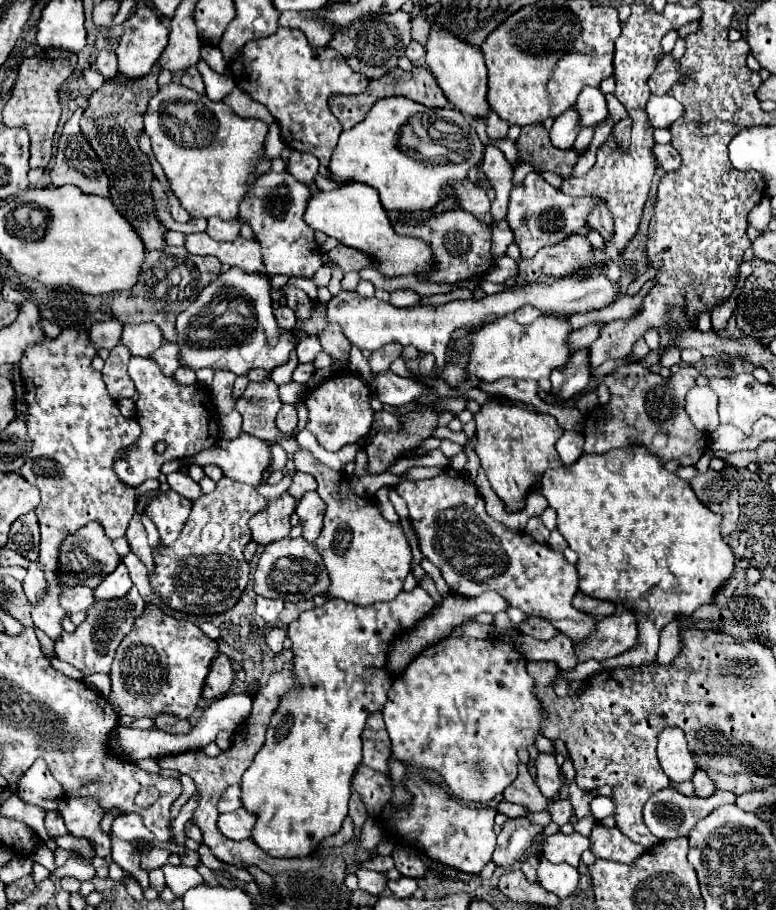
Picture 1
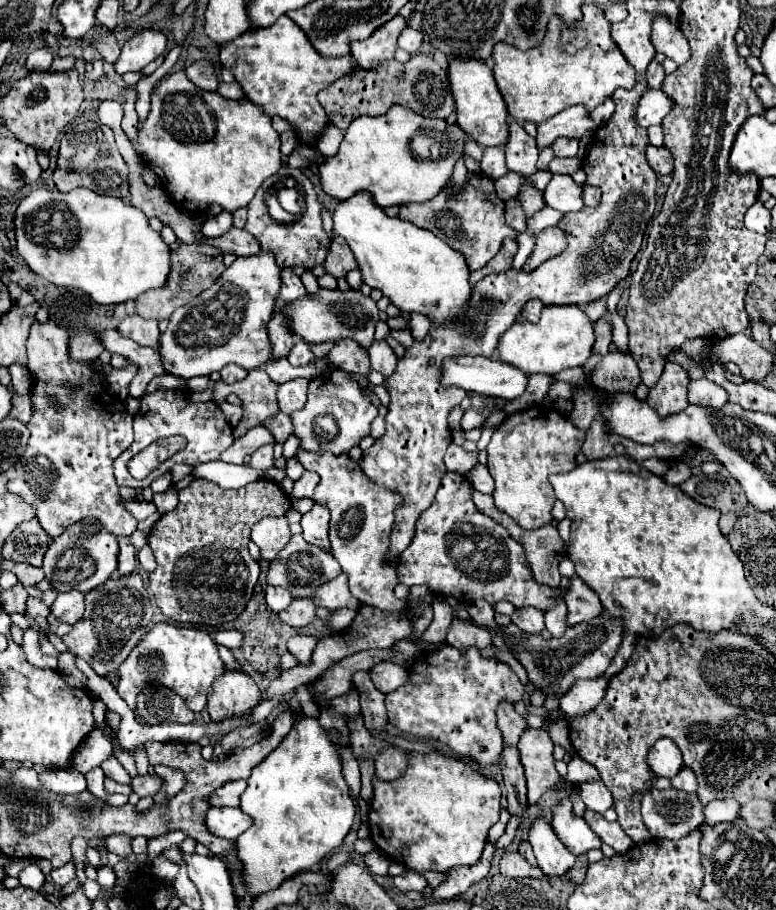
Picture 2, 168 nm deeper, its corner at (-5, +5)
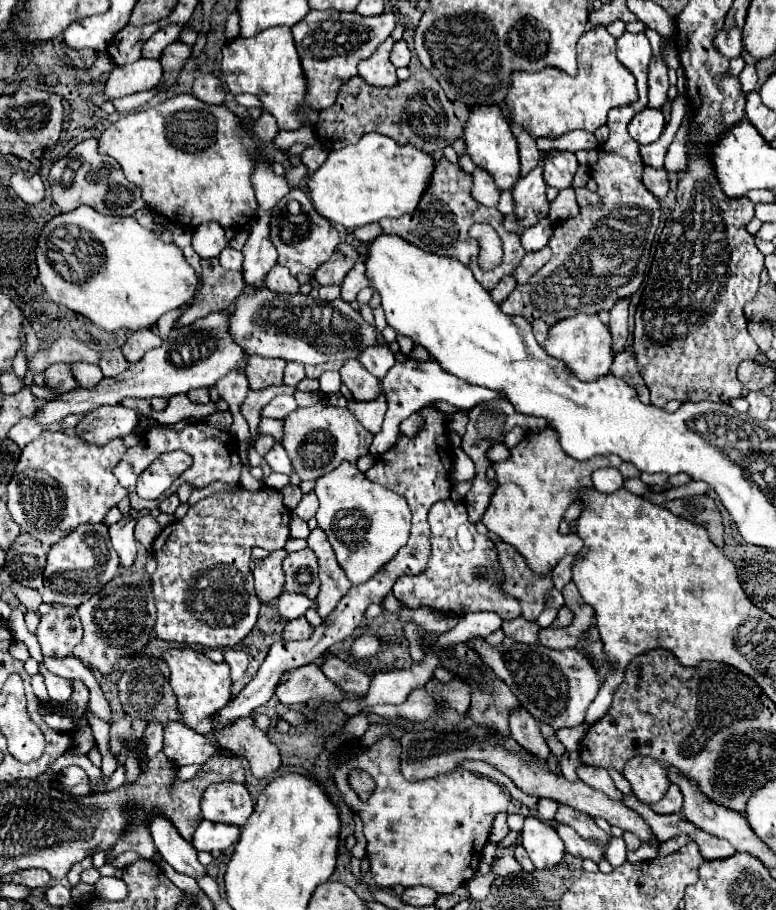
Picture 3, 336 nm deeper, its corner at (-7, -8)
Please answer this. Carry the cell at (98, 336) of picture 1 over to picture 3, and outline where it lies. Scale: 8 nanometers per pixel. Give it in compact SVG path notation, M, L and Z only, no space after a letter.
M64 362L48 366L46 376L48 376L48 386L56 388L60 392L68 392L68 390L72 390L72 388L78 386L76 378L74 378L74 372L72 372L72 366L64 364Z

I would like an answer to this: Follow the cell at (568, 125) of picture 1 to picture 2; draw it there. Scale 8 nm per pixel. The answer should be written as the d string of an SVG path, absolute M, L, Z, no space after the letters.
M556 139L556 143L552 145L552 151L556 157L576 157L578 153L578 141L576 139Z

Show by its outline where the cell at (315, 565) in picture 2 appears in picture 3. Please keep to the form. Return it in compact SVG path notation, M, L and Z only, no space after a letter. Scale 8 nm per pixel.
M310 548L290 552L290 556L284 560L284 574L286 574L284 592L304 594L310 600L316 598L320 578L318 578L318 562Z

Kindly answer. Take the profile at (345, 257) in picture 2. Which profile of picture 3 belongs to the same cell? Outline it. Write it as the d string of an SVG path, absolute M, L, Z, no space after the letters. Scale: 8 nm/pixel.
M340 244L336 248L336 252L332 254L332 258L314 272L314 278L322 286L326 286L326 284L338 284L340 286L344 282L346 274L354 268L358 256L360 254L350 244Z

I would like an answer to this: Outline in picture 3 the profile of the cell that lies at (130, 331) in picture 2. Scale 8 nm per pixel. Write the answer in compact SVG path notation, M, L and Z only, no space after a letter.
M142 328L142 330L136 330L136 332L130 334L126 344L122 346L122 352L124 352L124 358L128 362L138 362L138 360L142 360L142 356L148 350L152 350L152 348L156 348L160 344L162 344L162 340L160 340L158 334L154 334L152 330Z

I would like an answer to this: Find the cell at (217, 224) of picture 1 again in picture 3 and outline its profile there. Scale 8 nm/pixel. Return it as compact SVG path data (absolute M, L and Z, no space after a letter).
M216 222L200 224L192 232L192 248L200 258L216 258L226 246L228 240L224 236L224 228Z

